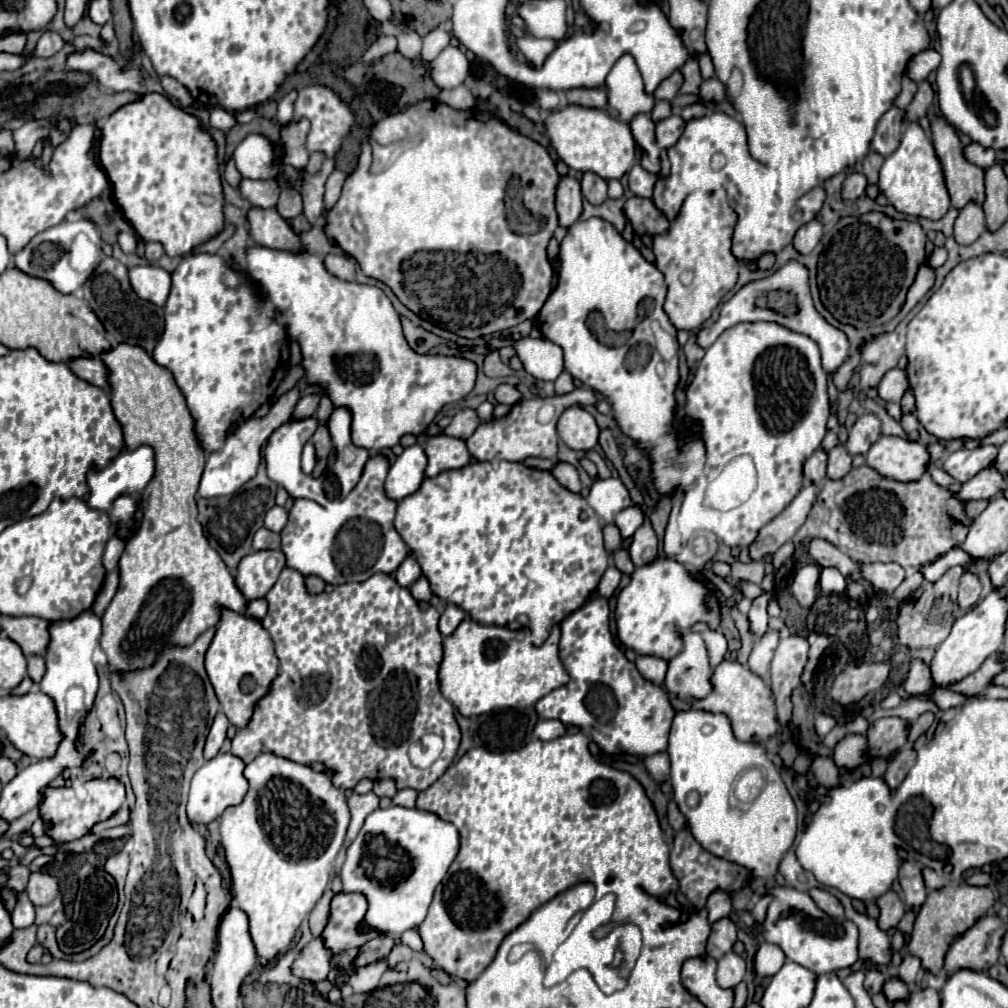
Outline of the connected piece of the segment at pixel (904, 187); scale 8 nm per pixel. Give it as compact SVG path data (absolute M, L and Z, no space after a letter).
M909 123L901 137L899 149L895 149L883 163L879 171L879 191L889 199L889 203L905 215L923 217L939 221L949 209L949 193L945 187L945 177L941 161L933 149L931 139L921 129L919 123Z

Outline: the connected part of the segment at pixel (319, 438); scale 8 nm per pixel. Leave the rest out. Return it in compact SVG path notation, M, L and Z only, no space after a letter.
M319 427L317 433L313 435L313 445L315 445L315 455L317 455L317 464L313 470L312 475L314 477L321 477L323 471L327 469L327 457L331 453L331 437L327 433L327 427Z

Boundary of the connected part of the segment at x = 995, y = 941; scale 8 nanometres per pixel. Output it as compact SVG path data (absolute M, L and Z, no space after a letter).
M995 915L981 917L975 927L961 935L945 957L945 975L951 977L959 969L985 973L999 961L1001 937L1007 931L1007 919Z

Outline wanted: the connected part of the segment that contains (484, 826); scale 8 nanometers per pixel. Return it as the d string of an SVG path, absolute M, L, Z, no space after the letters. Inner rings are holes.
M583 733L563 735L563 737L557 737L553 741L539 741L539 739L535 739L535 741L531 741L531 745L521 745L519 749L511 749L511 753L493 753L493 751L487 751L483 747L469 749L429 789L419 793L417 809L431 811L437 817L441 817L443 821L453 823L459 829L459 835L461 835L461 849L459 849L459 853L455 857L455 861L451 863L445 879L439 883L439 887L437 887L437 891L433 895L433 903L429 907L429 913L427 913L425 921L419 925L419 935L423 939L423 951L433 959L433 963L437 967L445 969L447 973L451 973L453 977L459 977L459 979L465 979L465 981L475 981L475 977L479 977L479 973L491 963L491 959L493 959L497 947L501 945L503 937L507 933L511 933L517 925L521 925L531 915L533 909L537 909L539 905L547 903L551 897L555 897L557 893L569 889L575 883L581 883L581 881L595 883L599 899L605 893L615 891L615 887L611 887L611 883L609 883L611 879L617 881L617 883L641 887L645 893L649 893L653 897L659 897L663 893L679 889L679 883L677 883L677 879L675 879L675 875L673 875L673 871L669 867L669 847L663 841L663 831L659 827L657 813L655 813L651 801L647 799L643 787L629 773L599 763L591 755L589 739Z

